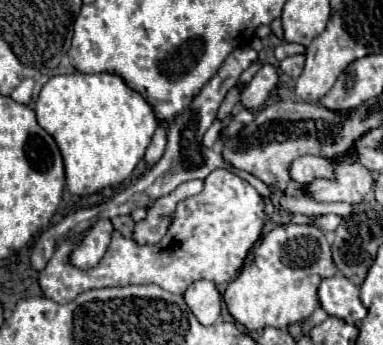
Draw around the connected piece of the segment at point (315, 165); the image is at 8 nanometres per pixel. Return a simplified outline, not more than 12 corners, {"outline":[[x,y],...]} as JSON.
{"outline":[[302,155],[290,163],[294,181],[330,177],[330,159]]}

